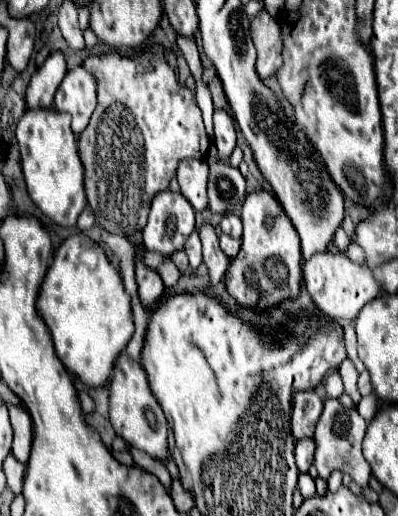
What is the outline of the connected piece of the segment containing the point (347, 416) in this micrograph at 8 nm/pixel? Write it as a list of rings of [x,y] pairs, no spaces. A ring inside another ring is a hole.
[[[330,399],[330,401],[324,403],[324,413],[322,413],[322,417],[320,417],[318,425],[316,425],[316,433],[314,433],[314,441],[316,441],[314,465],[316,465],[316,469],[318,469],[322,479],[328,479],[328,475],[334,469],[338,469],[338,471],[350,475],[360,487],[368,485],[370,465],[362,457],[364,433],[366,433],[366,421],[358,415],[358,411],[342,407],[340,401],[336,401],[336,399]],[[318,449],[320,449],[324,459],[318,459]]]

